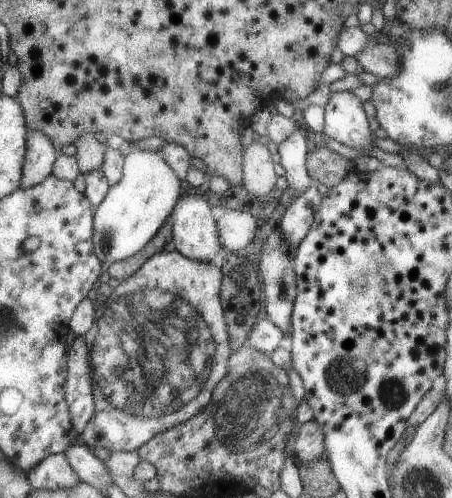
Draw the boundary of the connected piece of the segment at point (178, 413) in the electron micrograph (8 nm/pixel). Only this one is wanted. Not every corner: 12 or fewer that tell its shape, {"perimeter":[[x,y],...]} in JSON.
{"perimeter":[[221,269],[101,283],[90,449],[197,414],[232,350]]}

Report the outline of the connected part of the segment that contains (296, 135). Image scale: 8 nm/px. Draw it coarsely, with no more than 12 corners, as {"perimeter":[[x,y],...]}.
{"perimeter":[[296,128],[277,145],[292,200],[314,184],[309,147]]}

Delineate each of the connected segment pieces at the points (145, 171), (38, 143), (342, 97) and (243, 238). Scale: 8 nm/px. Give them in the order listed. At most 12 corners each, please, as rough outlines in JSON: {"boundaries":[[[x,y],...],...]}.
{"boundaries":[[[159,151],[124,156],[92,218],[104,267],[140,251],[182,194]],[[27,131],[20,187],[52,174],[59,155],[41,131]],[[331,92],[323,136],[363,152],[373,146],[363,103]],[[227,209],[216,221],[225,251],[251,245],[256,212]]]}

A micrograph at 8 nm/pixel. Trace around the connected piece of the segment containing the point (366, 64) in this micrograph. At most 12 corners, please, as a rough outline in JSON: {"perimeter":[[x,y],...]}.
{"perimeter":[[368,40],[354,58],[367,73],[392,79],[398,52]]}

